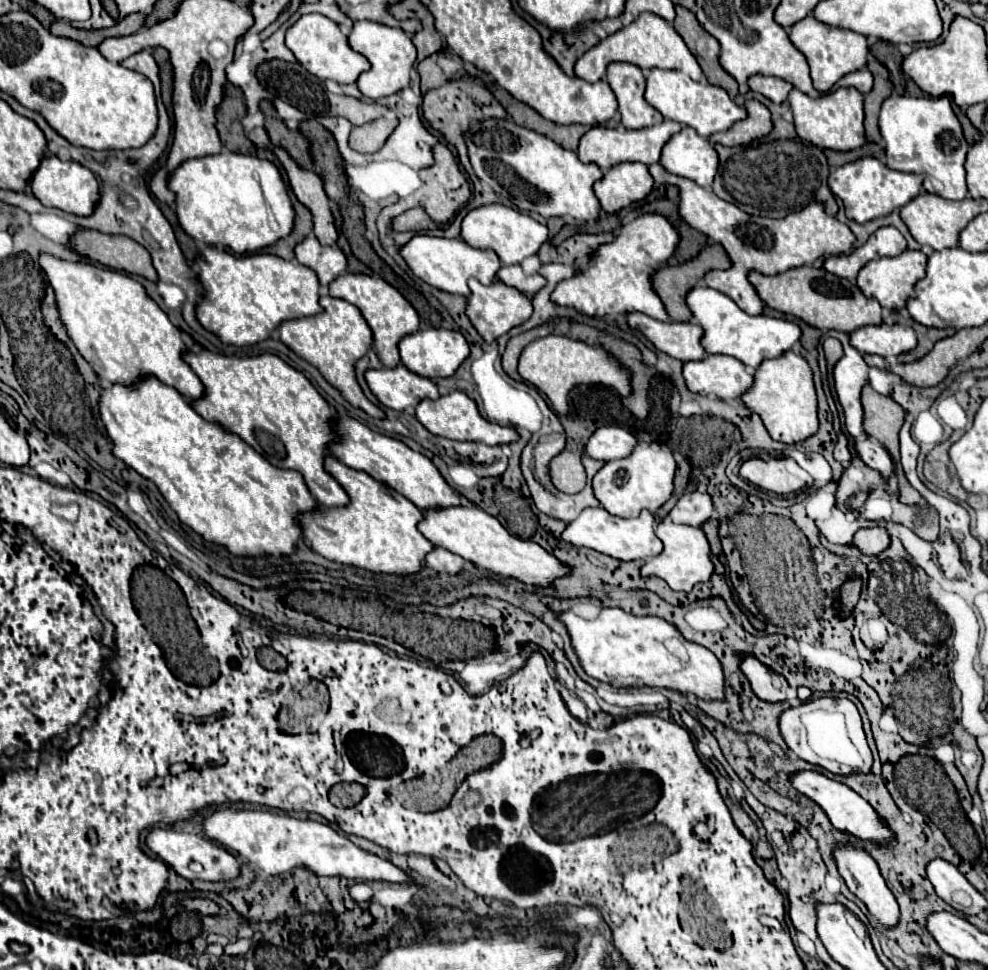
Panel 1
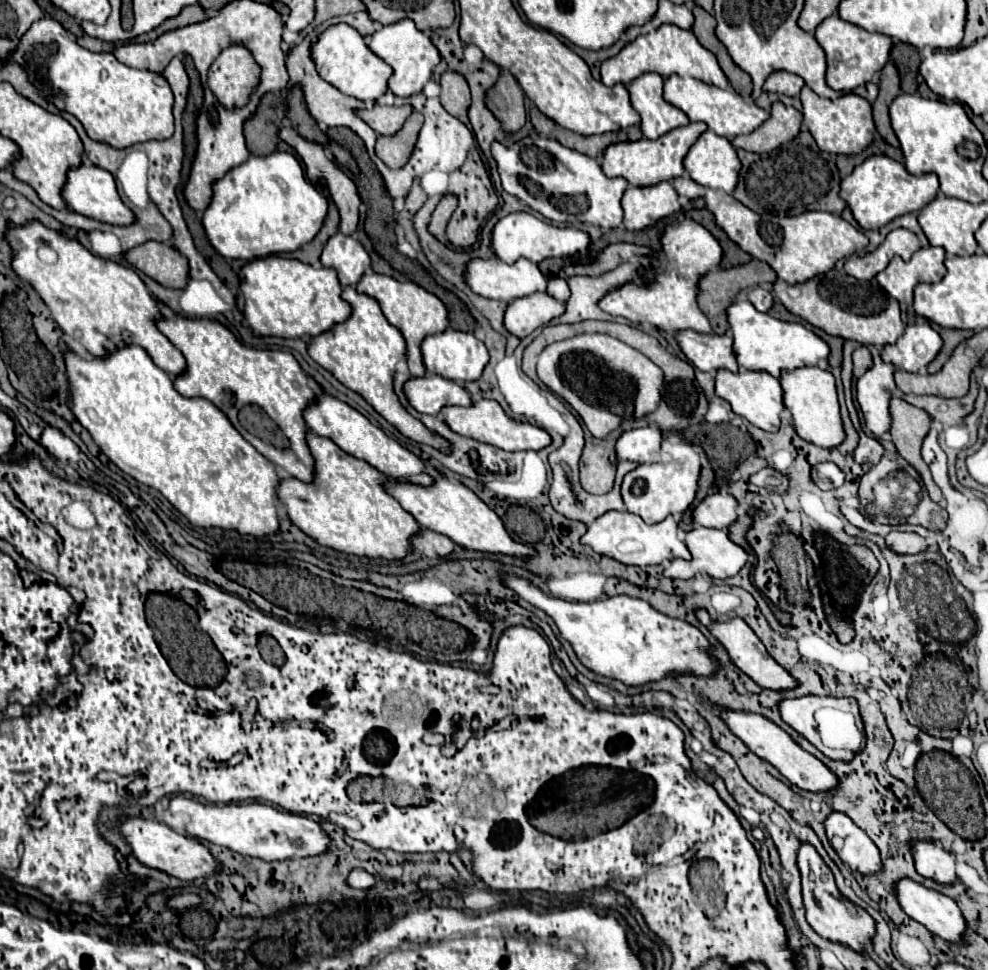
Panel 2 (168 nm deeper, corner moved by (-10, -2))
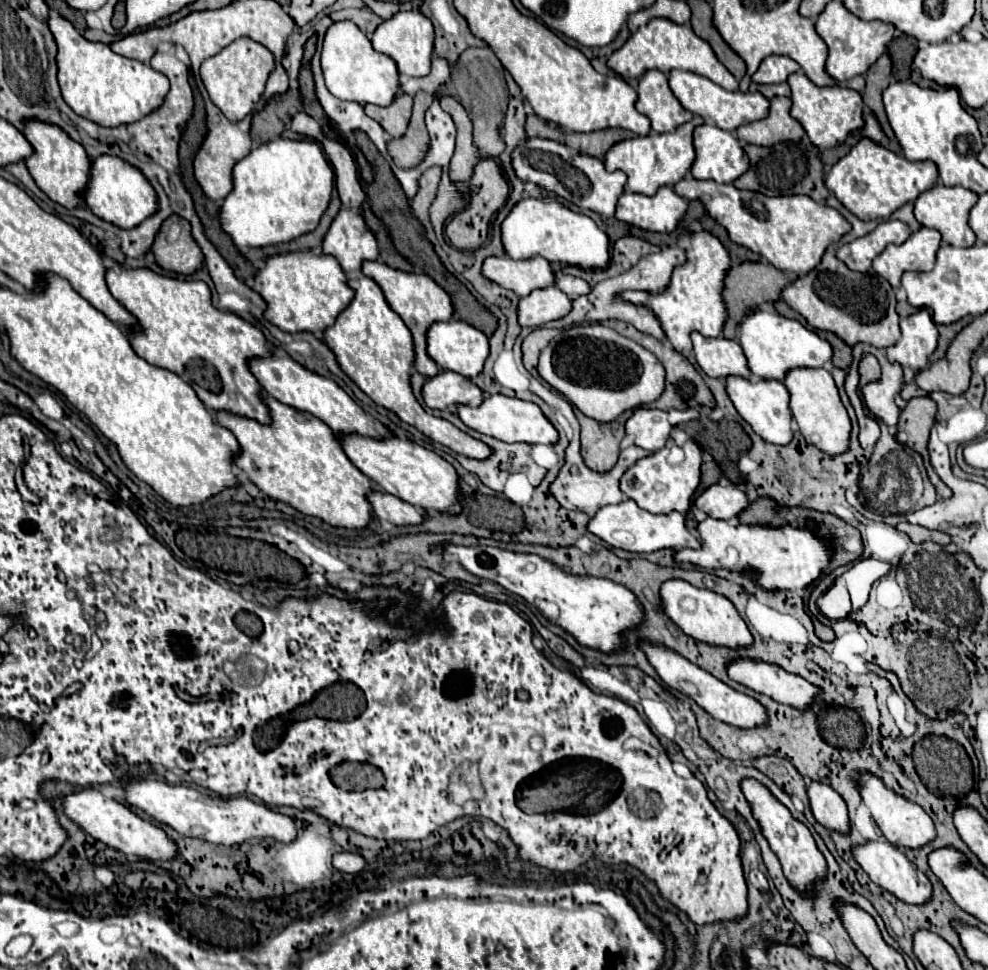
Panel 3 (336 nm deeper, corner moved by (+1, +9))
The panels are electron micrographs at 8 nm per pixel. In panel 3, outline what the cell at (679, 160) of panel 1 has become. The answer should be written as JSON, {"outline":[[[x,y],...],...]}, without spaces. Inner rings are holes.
{"outline":[[[713,123],[695,127],[693,147],[695,163],[691,165],[691,175],[695,179],[733,183],[749,167],[747,155],[743,153],[737,137]]]}

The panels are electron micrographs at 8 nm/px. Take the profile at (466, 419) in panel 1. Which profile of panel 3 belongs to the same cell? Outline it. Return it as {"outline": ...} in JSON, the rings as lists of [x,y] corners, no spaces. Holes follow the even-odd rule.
{"outline":[[[487,395],[483,399],[481,405],[477,407],[469,407],[469,405],[457,405],[457,417],[471,429],[475,429],[477,433],[483,435],[491,435],[499,441],[505,443],[515,443],[515,441],[523,441],[523,443],[555,443],[557,441],[557,429],[545,419],[545,415],[541,413],[541,409],[535,403],[529,401],[521,401],[521,399],[513,399],[513,397],[505,397],[505,395]]]}

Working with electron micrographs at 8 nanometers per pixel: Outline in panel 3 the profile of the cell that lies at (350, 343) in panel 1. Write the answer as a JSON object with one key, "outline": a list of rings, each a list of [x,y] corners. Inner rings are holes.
{"outline":[[[365,275],[347,277],[347,285],[355,291],[353,301],[349,303],[347,309],[343,309],[337,315],[335,323],[323,331],[323,343],[335,353],[339,367],[377,405],[393,411],[401,421],[417,427],[429,439],[447,445],[451,451],[467,457],[475,459],[489,457],[491,449],[485,443],[459,431],[449,421],[425,413],[423,407],[413,397],[409,385],[409,367],[413,363],[413,339],[401,317],[387,305],[379,285]]]}

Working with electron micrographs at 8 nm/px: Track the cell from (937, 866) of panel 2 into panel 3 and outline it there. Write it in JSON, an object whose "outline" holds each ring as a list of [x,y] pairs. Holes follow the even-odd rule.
{"outline":[[[869,773],[861,775],[861,787],[873,787],[873,789],[869,791],[869,795],[867,795],[867,791],[865,791],[863,803],[865,803],[867,809],[871,811],[871,815],[873,815],[873,819],[875,819],[877,827],[881,829],[883,837],[885,837],[889,843],[899,845],[899,847],[907,847],[907,849],[919,849],[919,847],[923,847],[923,845],[927,845],[927,843],[931,843],[931,841],[935,839],[937,833],[935,833],[933,821],[931,821],[931,817],[929,817],[917,803],[911,803],[911,801],[907,801],[905,797],[895,795],[895,793],[889,791],[877,777],[873,777],[873,775],[869,775]]]}

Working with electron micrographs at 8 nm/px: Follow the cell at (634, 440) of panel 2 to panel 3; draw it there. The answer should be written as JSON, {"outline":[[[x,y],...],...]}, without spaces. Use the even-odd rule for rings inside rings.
{"outline":[[[635,409],[625,423],[625,435],[633,435],[633,443],[647,451],[657,451],[665,445],[671,431],[667,413],[659,409]]]}

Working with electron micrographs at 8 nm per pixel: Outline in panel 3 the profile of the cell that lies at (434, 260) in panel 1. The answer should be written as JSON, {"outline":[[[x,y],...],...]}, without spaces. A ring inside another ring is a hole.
{"outline":[[[487,257],[483,261],[481,275],[519,297],[529,295],[537,287],[549,287],[555,281],[555,275],[549,267],[549,261],[543,257],[531,259],[511,259],[511,257]]]}

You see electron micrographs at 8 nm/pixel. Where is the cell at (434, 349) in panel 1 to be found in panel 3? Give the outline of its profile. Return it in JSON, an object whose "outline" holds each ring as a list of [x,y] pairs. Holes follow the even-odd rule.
{"outline":[[[439,321],[427,329],[427,355],[437,363],[441,371],[453,371],[463,377],[475,377],[481,373],[489,355],[487,337],[465,321]]]}

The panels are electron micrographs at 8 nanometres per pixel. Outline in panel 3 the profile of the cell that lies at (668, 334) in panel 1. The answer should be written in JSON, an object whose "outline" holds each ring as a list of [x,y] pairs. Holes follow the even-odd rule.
{"outline":[[[693,331],[691,343],[699,367],[709,377],[727,377],[727,375],[751,377],[751,371],[747,369],[747,359],[741,351],[741,345],[735,339],[725,337],[707,339],[697,331]]]}

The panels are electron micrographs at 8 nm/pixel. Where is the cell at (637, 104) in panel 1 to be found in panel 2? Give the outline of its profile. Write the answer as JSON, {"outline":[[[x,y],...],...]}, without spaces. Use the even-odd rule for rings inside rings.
{"outline":[[[642,74],[642,78],[636,78],[628,86],[632,106],[642,118],[642,132],[650,140],[690,124],[688,116],[680,108],[668,104],[662,98],[662,86],[664,78],[660,74]]]}

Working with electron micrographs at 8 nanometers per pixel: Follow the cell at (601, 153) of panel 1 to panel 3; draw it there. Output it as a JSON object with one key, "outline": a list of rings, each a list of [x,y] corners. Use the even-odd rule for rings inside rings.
{"outline":[[[695,115],[691,121],[683,123],[671,133],[655,133],[649,135],[637,135],[633,139],[625,139],[623,143],[615,143],[611,151],[605,155],[605,167],[607,171],[623,171],[627,175],[627,189],[633,193],[653,195],[661,185],[675,185],[679,179],[683,179],[695,159],[693,149],[693,129],[701,125],[703,119]]]}

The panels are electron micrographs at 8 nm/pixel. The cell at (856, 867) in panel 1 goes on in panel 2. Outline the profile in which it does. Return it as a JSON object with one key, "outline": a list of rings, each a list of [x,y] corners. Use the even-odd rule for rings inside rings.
{"outline":[[[832,812],[826,822],[826,836],[832,848],[850,870],[872,874],[882,870],[876,844],[844,812]]]}

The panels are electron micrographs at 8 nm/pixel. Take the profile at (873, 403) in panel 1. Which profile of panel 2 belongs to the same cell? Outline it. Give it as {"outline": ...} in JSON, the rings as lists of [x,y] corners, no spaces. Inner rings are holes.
{"outline":[[[892,398],[890,412],[892,412],[890,434],[892,434],[892,442],[896,444],[900,456],[904,460],[908,460],[922,474],[922,480],[924,480],[924,486],[928,488],[930,498],[934,502],[944,500],[942,490],[934,484],[932,474],[920,456],[922,442],[930,430],[930,422],[932,422],[930,414],[924,412],[922,408],[916,408],[916,406],[900,400],[900,398]]]}

